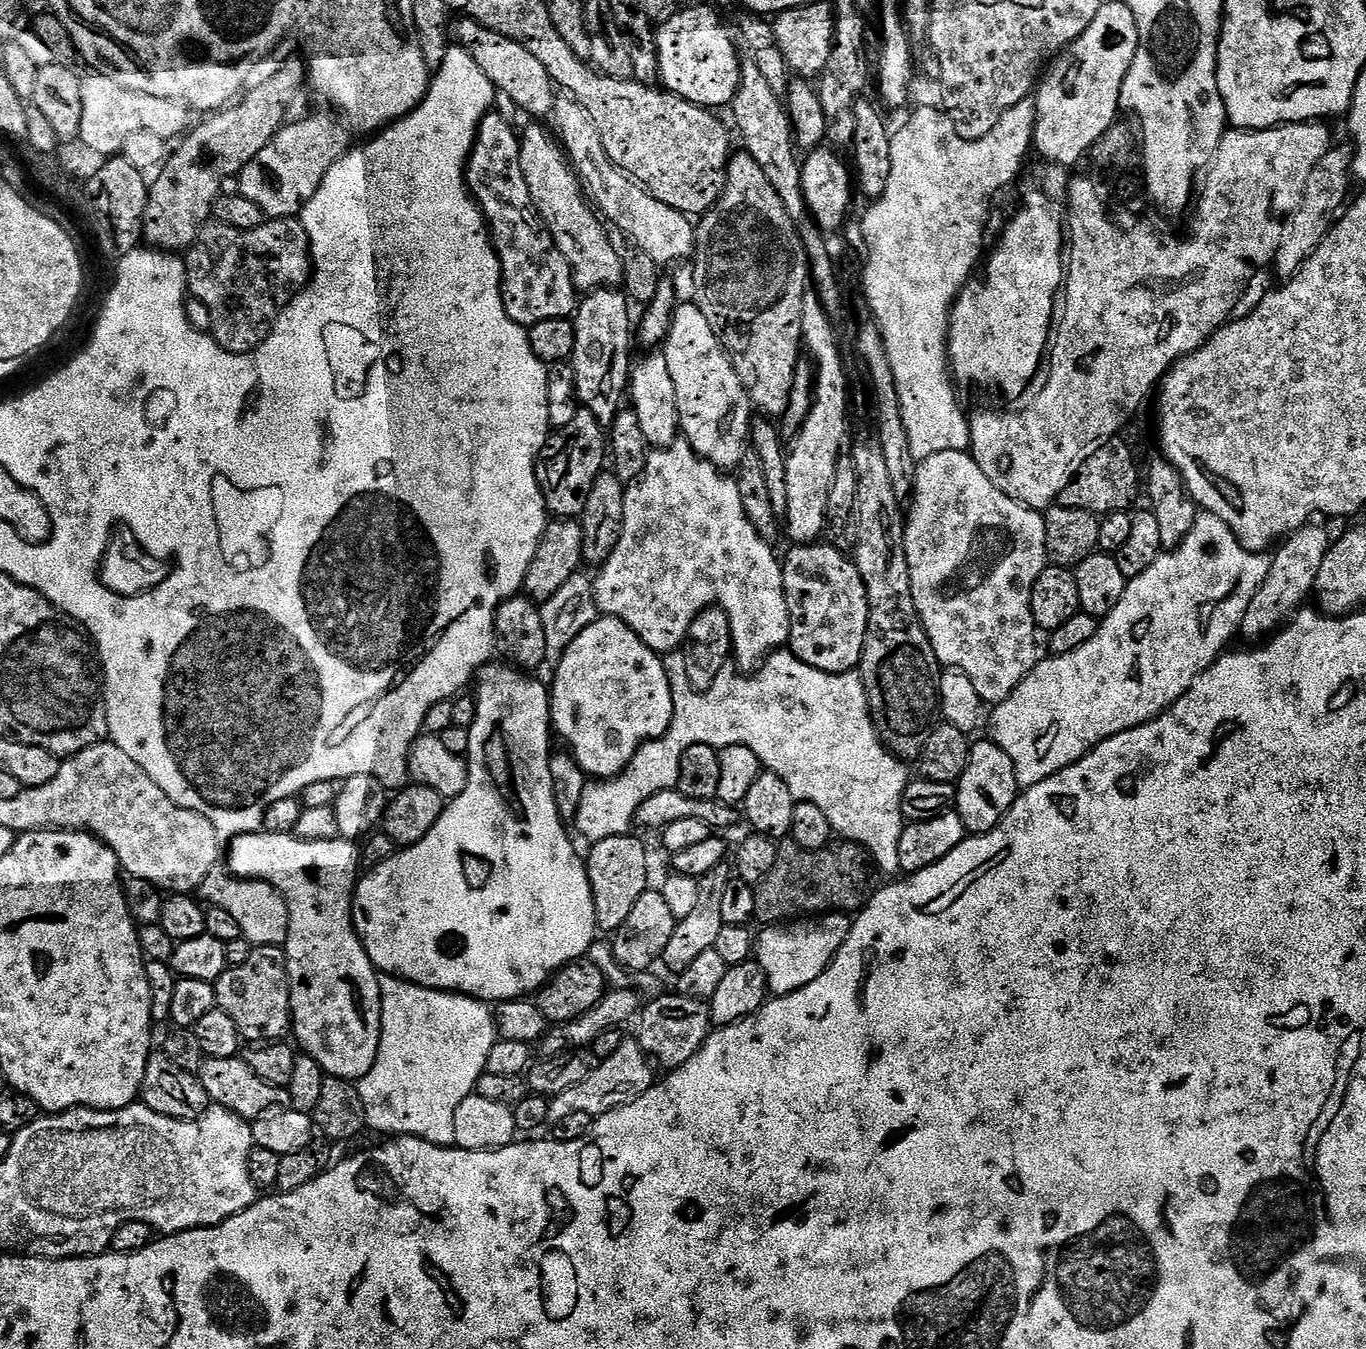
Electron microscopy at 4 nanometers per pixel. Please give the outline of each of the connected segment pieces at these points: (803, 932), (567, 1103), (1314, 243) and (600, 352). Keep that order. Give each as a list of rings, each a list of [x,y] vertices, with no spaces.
[[[824,914],[819,918],[804,918],[787,926],[768,926],[754,944],[754,960],[758,965],[766,988],[773,997],[796,992],[814,982],[827,970],[836,951],[848,936],[850,920],[844,914]]]
[[[628,1038],[625,1044],[620,1044],[600,1065],[593,1067],[589,1071],[588,1077],[578,1086],[568,1088],[565,1092],[548,1100],[548,1120],[552,1122],[564,1122],[568,1115],[575,1112],[585,1113],[593,1118],[606,1114],[618,1106],[628,1104],[634,1098],[646,1094],[654,1083],[653,1065],[649,1062],[640,1045],[635,1039]]]
[[[1333,147],[1318,162],[1318,166],[1310,170],[1310,178],[1306,178],[1300,207],[1284,222],[1284,230],[1274,261],[1274,269],[1276,268],[1280,278],[1295,276],[1304,261],[1312,257],[1313,250],[1322,242],[1322,238],[1332,227],[1334,217],[1345,207],[1349,199],[1348,180],[1350,181],[1350,156],[1347,151],[1343,152],[1340,148]]]
[[[592,290],[587,293],[585,300],[579,301],[578,307],[574,312],[572,320],[572,329],[574,330],[574,348],[570,367],[572,367],[572,376],[576,379],[574,383],[574,396],[577,401],[585,404],[587,411],[592,414],[604,412],[608,408],[608,403],[612,400],[612,391],[616,388],[616,359],[624,352],[624,347],[628,344],[628,327],[633,327],[634,316],[628,313],[628,304],[630,300],[623,291],[604,292],[605,290]]]

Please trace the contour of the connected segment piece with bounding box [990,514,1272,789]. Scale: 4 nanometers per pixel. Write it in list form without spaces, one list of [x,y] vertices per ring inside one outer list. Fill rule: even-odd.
[[[1207,514],[1197,515],[1191,530],[1173,548],[1176,548],[1173,552],[1166,554],[1164,552],[1158,555],[1149,568],[1142,570],[1137,577],[1129,579],[1125,583],[1124,592],[1116,603],[1112,605],[1112,609],[1109,610],[1107,616],[1103,617],[1102,623],[1097,627],[1096,636],[1090,638],[1082,646],[1078,646],[1078,650],[1074,650],[1070,654],[1062,654],[1061,656],[1049,655],[1047,657],[1048,660],[1042,661],[1033,672],[1031,669],[1025,675],[1019,686],[1004,701],[991,709],[992,733],[990,733],[990,739],[992,743],[997,744],[1004,751],[1006,758],[1010,758],[1010,762],[1014,766],[1016,783],[1021,789],[1034,786],[1038,782],[1058,774],[1066,766],[1078,762],[1091,748],[1097,748],[1102,742],[1106,742],[1106,738],[1114,738],[1114,734],[1122,734],[1126,730],[1142,726],[1148,720],[1160,715],[1160,713],[1168,711],[1172,707],[1172,703],[1175,702],[1176,697],[1181,696],[1184,689],[1189,688],[1199,678],[1200,674],[1209,668],[1225,651],[1224,646],[1227,644],[1228,639],[1231,638],[1232,634],[1234,636],[1240,627],[1240,620],[1244,616],[1244,611],[1250,602],[1250,598],[1254,596],[1258,586],[1264,581],[1272,565],[1271,555],[1246,551],[1236,541],[1235,534],[1228,529],[1227,523],[1221,517]]]

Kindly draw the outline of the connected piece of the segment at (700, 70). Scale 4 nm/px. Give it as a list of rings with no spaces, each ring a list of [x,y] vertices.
[[[703,6],[682,8],[664,22],[654,32],[659,83],[673,96],[689,100],[699,108],[727,109],[740,84],[741,63],[733,37],[728,37],[727,30],[716,21],[715,10]]]

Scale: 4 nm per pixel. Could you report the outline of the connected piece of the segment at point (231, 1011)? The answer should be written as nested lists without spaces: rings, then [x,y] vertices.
[[[260,946],[241,964],[233,963],[225,968],[216,981],[215,1007],[230,1016],[239,1035],[248,1042],[280,1042],[290,1028],[286,1015],[286,996],[282,989],[286,984],[282,952],[276,946]]]

